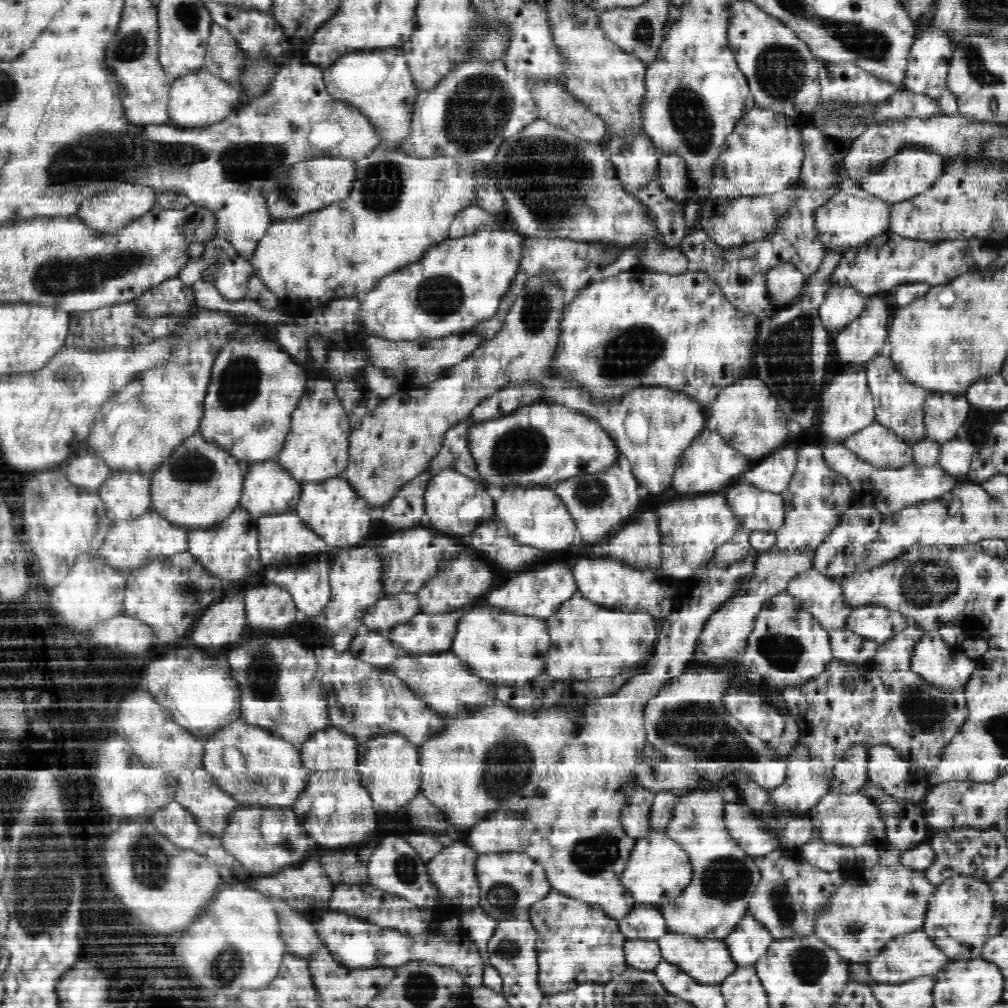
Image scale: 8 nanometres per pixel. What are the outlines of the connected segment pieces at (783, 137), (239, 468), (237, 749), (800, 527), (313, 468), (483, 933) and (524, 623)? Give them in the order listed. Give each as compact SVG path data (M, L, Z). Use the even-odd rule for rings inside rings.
M754 107L739 120L735 130L727 136L725 147L714 162L713 176L707 190L716 199L771 195L800 180L803 161L801 127L795 117L773 110Z
M196 433L160 464L151 482L151 510L188 530L208 528L239 505L246 469L226 449Z
M241 717L236 720L205 739L204 768L220 788L232 794L238 805L260 804L292 809L298 794L309 784L310 770L303 766L301 751L285 738L268 734L259 725L248 724Z
M812 439L812 442L798 444L796 470L788 488L785 488L781 495L784 501L784 524L782 524L782 528L778 528L775 532L775 546L777 548L800 550L804 546L818 546L824 542L824 539L838 524L840 517L853 506L856 493L850 488L850 483L847 478L844 478L844 475L834 472L825 463L822 447Z
M308 380L306 390L291 416L290 432L276 459L301 484L328 480L346 470L349 458L351 424L330 380Z
M476 904L468 912L462 911L460 917L462 929L467 931L484 962L488 961L487 943L498 924L498 919L488 916L487 913L483 910L483 906Z
M484 602L482 608L469 610L457 621L451 648L464 666L481 679L506 686L524 686L545 672L550 644L545 619L504 612Z

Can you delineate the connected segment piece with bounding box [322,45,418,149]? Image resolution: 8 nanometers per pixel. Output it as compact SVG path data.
M390 45L388 48L356 49L342 54L322 71L330 96L366 113L383 135L385 146L398 149L412 128L409 108L413 108L412 102L418 94L402 47Z

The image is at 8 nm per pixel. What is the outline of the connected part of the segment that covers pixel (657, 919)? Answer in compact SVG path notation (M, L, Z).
M640 904L619 920L619 929L627 940L658 940L668 931L666 919L659 908Z

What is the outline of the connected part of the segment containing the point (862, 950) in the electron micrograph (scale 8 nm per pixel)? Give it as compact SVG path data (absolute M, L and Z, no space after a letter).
M898 863L895 866L887 867L876 864L867 870L859 872L854 870L850 876L849 874L847 876L829 896L830 900L826 902L826 906L815 914L815 923L813 924L814 934L830 948L835 948L844 960L852 964L867 964L880 954L880 951L893 937L923 928L925 912L935 888L931 881L927 880L926 873Z

